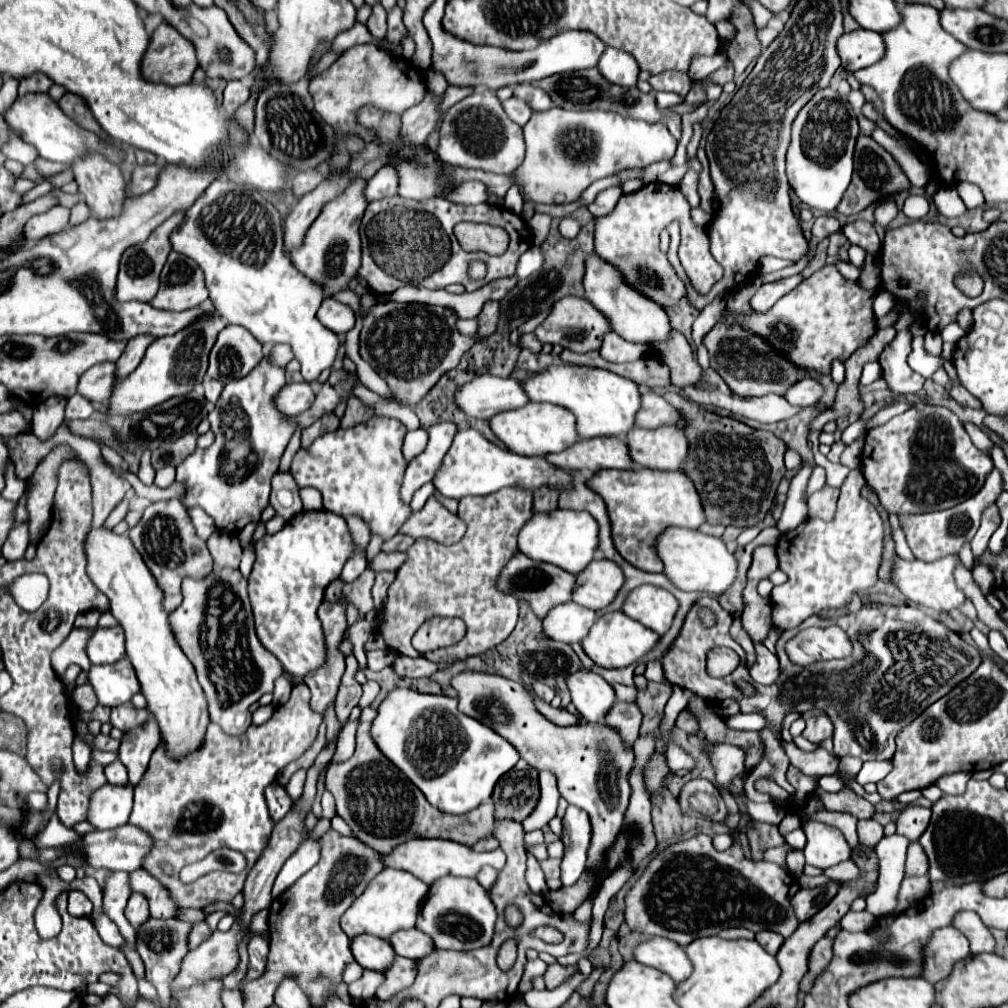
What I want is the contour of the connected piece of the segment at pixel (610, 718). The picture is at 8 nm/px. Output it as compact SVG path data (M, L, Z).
M616 701L610 707L610 713L606 713L604 723L618 729L620 735L624 737L624 741L632 745L638 739L638 729L640 729L640 723L634 723L634 717L642 717L636 703Z

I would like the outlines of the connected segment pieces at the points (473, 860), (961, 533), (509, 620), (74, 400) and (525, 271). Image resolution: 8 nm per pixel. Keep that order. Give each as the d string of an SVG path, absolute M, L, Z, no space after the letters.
M414 837L410 841L404 841L402 845L398 845L398 849L392 849L388 855L382 855L382 863L386 867L394 867L394 869L402 869L412 873L414 877L418 877L420 881L432 885L436 879L444 877L444 875L458 875L458 877L476 877L476 873L480 871L480 867L490 865L496 869L496 851L488 853L476 853L466 845L454 843L454 841L444 841L444 839L420 839Z
M994 469L986 477L986 483L974 497L970 497L968 501L964 501L952 509L920 513L920 515L900 515L900 527L906 533L906 539L908 539L908 545L914 553L914 557L918 557L922 561L936 561L946 555L956 555L960 551L960 547L974 537L974 533L980 527L980 515L982 515L984 507L994 503L1000 491L1002 491L1002 477L1000 477L998 469Z
M500 489L486 497L464 497L458 507L460 519L466 523L466 535L446 547L430 539L418 539L408 551L408 559L398 569L394 583L388 589L388 601L380 611L378 633L388 649L408 657L420 657L412 647L412 637L422 623L432 617L460 617L466 623L466 635L460 643L436 649L424 657L440 667L454 665L466 657L486 653L500 645L516 627L518 599L496 589L500 569L518 551L516 537L522 525L532 517L530 489Z
M72 395L70 399L66 399L66 419L88 419L94 413L94 405L90 401L86 401L86 397L82 395Z
M530 247L526 253L522 253L522 257L520 257L520 261L518 261L516 275L518 275L518 279L526 279L526 277L530 277L532 273L540 271L540 267L542 267L540 247Z

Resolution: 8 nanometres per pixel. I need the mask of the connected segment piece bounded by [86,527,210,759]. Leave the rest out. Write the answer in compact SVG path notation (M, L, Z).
M90 527L90 533L86 533L86 573L92 579L92 583L110 599L110 611L120 621L126 633L126 655L130 657L136 669L136 677L148 701L148 711L156 717L160 725L160 737L162 737L166 753L172 759L180 759L188 753L194 753L194 749L204 745L206 727L210 723L208 709L206 709L206 697L196 679L192 663L186 659L186 655L174 641L174 635L168 625L168 613L162 607L162 591L156 585L150 569L142 561L140 553L134 549L128 535L116 535L112 529L106 529L106 527L98 527L98 529Z

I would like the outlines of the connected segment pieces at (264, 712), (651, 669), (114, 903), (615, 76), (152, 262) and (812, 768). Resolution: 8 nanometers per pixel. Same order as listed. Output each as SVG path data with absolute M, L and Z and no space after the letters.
M274 705L258 707L258 709L254 711L254 719L252 719L252 723L254 723L254 725L262 725L262 723L266 723L266 721L272 717L272 713L274 713Z
M648 661L648 665L646 665L646 679L648 681L656 681L656 683L666 683L666 685L670 685L668 683L668 679L664 677L664 669L662 669L662 663L660 661Z
M110 873L110 877L106 879L106 889L104 889L104 913L118 925L126 943L134 947L136 929L124 917L124 907L128 903L130 893L132 891L128 887L128 873Z
M606 47L606 51L600 57L598 63L598 71L616 85L624 85L624 87L634 87L638 81L638 63L634 61L634 57L630 57L630 53L626 51L618 51L614 47Z
M174 213L160 227L156 227L154 233L144 243L132 245L124 251L122 261L120 261L120 273L118 273L118 287L116 287L118 301L150 301L156 295L160 271L162 271L166 257L170 253L170 239L168 237L170 237L172 229L178 227L182 217L184 217L184 213Z
M782 741L786 755L790 757L792 765L798 767L804 775L812 775L812 777L824 777L824 775L838 775L838 759L830 753L826 753L822 747L818 747L812 753L804 753L800 751L794 743L786 743Z

